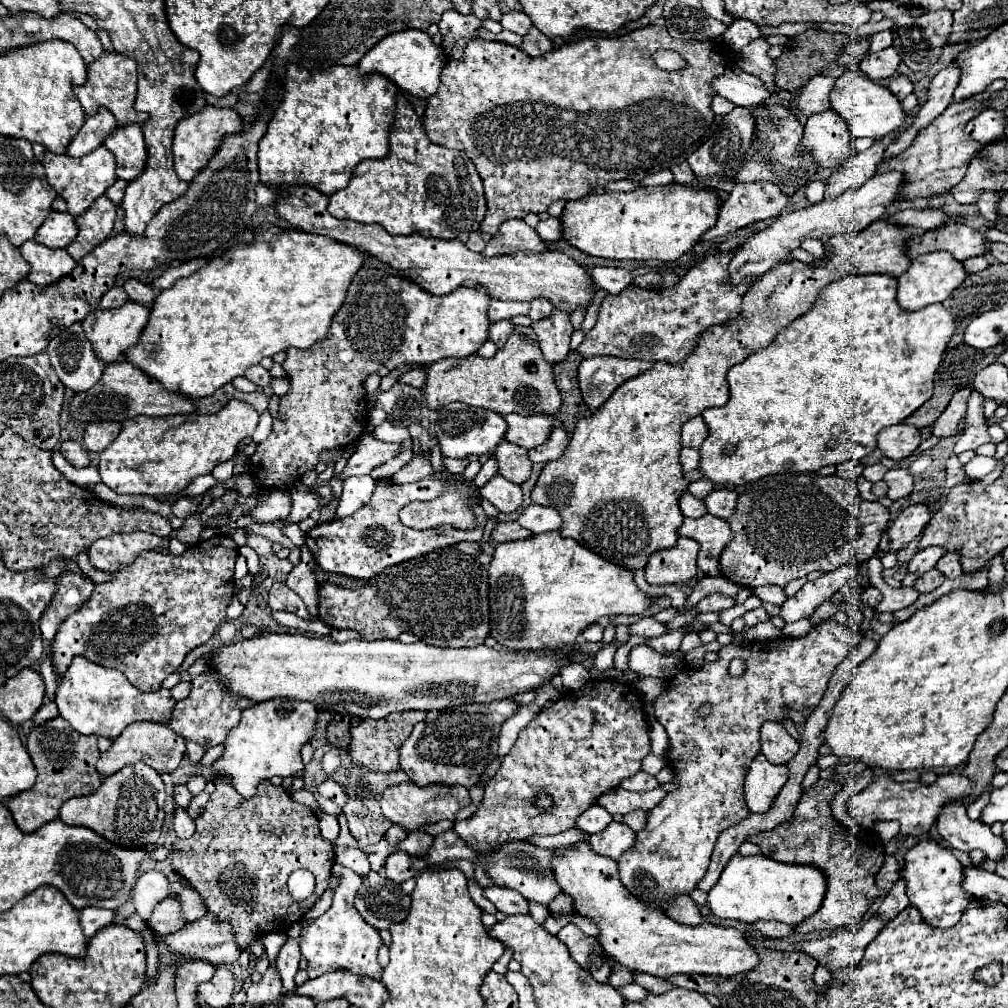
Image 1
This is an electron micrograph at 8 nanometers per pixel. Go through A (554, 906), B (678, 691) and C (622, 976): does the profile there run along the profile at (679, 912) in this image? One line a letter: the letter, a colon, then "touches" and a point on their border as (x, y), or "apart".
A: apart
B: touches (673, 897)
C: apart

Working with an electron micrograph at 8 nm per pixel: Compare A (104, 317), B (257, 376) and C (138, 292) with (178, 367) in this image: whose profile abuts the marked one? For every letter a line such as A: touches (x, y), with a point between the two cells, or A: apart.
A: touches (139, 335)
B: touches (249, 366)
C: touches (153, 301)

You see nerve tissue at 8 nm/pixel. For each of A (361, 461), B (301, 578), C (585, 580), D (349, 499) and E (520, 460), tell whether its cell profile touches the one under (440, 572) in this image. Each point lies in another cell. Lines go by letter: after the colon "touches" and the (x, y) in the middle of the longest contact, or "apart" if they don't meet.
A: apart
B: touches (318, 599)
C: touches (488, 576)
D: apart
E: apart

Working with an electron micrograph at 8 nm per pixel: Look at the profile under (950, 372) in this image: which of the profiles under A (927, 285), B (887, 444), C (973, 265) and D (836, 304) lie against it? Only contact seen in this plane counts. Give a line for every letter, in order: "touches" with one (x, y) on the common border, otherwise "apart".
A: apart
B: touches (912, 424)
C: apart
D: touches (932, 388)

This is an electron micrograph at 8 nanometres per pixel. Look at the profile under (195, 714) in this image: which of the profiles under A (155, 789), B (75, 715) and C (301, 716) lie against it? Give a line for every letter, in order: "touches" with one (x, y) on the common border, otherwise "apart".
A: apart
B: touches (172, 712)
C: touches (239, 720)

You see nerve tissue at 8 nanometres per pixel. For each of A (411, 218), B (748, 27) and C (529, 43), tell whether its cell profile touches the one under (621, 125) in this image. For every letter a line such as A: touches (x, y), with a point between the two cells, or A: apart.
A: touches (471, 162)
B: touches (729, 45)
C: touches (534, 56)

